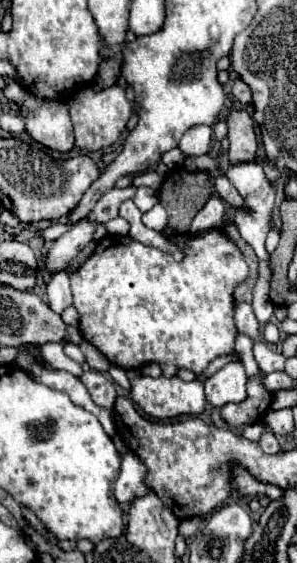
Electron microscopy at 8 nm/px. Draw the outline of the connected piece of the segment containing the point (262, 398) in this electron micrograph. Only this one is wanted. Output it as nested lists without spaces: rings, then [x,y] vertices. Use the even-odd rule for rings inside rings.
[[[263,373],[253,375],[247,383],[247,399],[241,403],[227,403],[221,409],[221,417],[225,423],[233,427],[249,425],[249,423],[261,423],[265,413],[271,407],[271,391],[265,389],[263,385]]]

